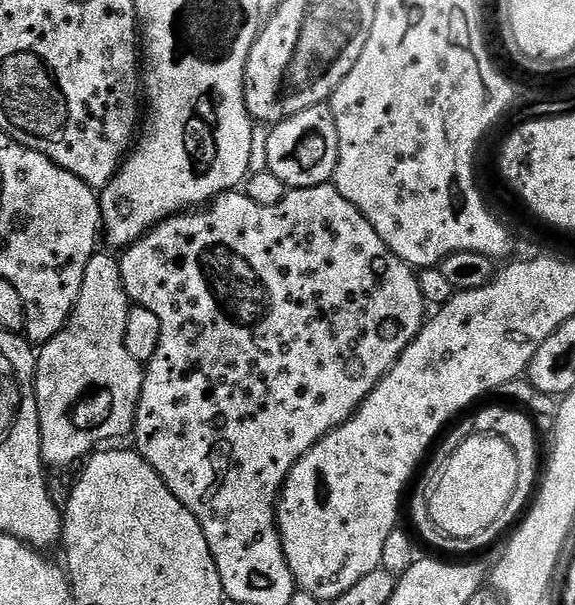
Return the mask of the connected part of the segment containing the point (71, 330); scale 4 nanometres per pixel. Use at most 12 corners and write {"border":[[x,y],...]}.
{"border":[[115,254],[36,356],[40,448],[68,467],[136,425]]}

